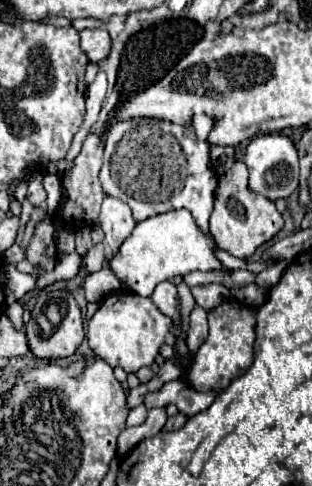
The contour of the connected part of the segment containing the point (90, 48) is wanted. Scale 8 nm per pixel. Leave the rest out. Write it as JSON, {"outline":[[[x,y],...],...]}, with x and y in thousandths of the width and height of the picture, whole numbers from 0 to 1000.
{"outline":[[[301,58],[301,62],[263,62],[256,66],[256,99],[282,115],[288,128],[327,128],[346,119],[359,103],[359,82],[340,58]]]}

